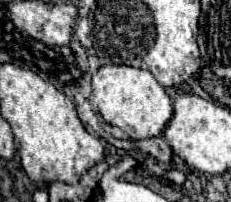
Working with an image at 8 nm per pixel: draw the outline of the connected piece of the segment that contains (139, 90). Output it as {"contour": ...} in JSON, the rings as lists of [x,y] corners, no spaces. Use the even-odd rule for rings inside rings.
{"contour":[[[124,64],[102,66],[92,76],[92,104],[98,108],[104,122],[124,130],[130,140],[146,140],[160,136],[174,114],[170,96],[156,82],[152,72]]]}

